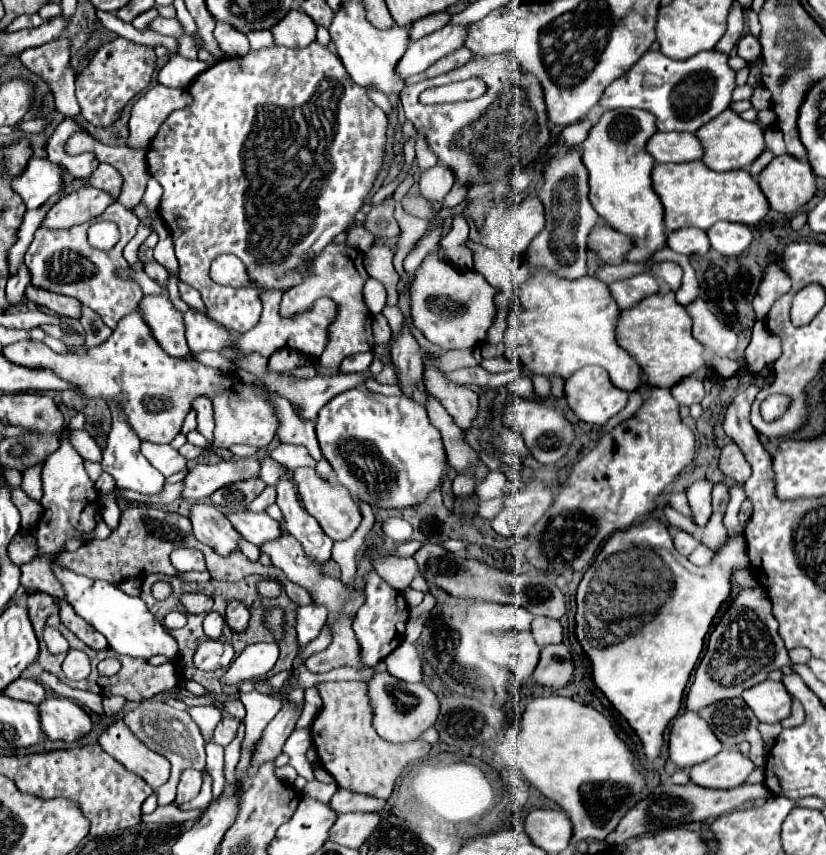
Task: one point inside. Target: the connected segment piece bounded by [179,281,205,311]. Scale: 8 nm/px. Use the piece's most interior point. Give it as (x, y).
(190, 295)

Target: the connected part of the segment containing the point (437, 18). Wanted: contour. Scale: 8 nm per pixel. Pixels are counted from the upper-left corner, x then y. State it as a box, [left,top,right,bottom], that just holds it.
[409,13,449,41]

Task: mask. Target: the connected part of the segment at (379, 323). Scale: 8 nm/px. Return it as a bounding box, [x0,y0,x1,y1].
[373,313,391,359]

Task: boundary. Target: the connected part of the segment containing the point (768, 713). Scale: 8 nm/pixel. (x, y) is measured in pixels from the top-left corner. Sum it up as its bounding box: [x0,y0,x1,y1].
[743,681,791,723]

